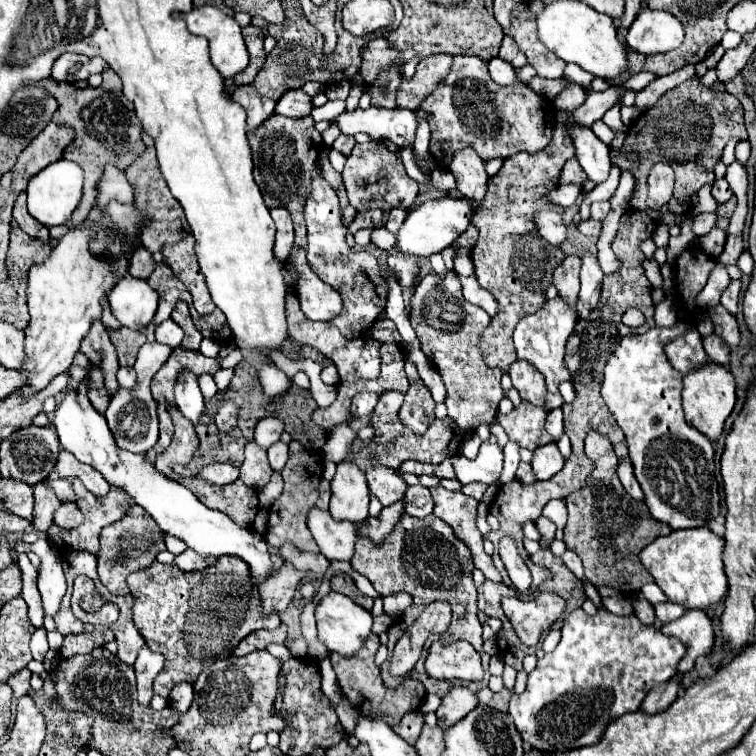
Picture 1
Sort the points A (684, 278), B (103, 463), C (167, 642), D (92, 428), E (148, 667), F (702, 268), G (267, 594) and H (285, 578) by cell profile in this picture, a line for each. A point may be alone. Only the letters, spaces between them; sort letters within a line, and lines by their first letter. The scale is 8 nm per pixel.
A F
B D
C
E
G H

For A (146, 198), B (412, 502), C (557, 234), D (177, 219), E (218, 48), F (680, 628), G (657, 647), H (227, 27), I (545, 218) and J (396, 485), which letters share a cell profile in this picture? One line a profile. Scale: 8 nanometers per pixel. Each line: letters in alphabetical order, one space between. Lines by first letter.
A D
B
C I
E H
F
G
J

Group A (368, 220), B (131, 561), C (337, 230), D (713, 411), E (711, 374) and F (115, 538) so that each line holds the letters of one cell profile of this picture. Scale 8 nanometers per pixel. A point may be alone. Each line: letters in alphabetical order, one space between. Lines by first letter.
A
B F
C
D E

